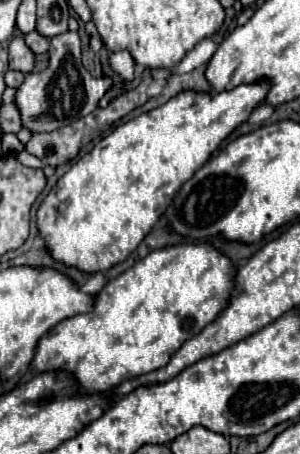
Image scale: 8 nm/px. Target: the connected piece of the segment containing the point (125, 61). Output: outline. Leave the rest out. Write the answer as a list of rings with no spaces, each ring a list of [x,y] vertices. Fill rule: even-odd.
[[[126,50],[114,52],[108,58],[108,64],[122,80],[134,80],[134,60],[132,60],[130,52],[126,52]]]

